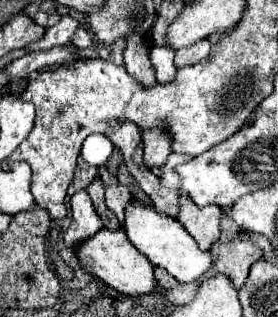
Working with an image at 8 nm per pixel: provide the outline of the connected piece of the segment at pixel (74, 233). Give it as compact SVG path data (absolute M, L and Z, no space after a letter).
M77 191L71 197L71 225L65 233L65 245L73 251L79 241L95 235L103 227L87 191Z

